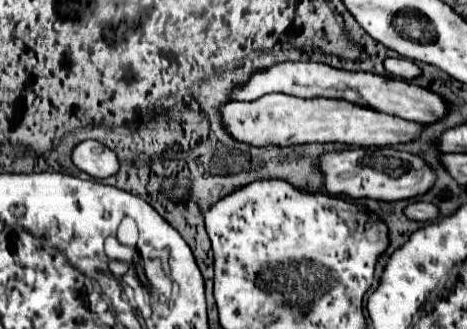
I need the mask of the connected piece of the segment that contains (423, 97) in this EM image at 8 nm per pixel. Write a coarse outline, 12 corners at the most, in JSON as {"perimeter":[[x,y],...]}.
{"perimeter":[[281,62],[233,88],[231,100],[281,92],[349,98],[435,124],[449,112],[429,88],[373,72]]}

